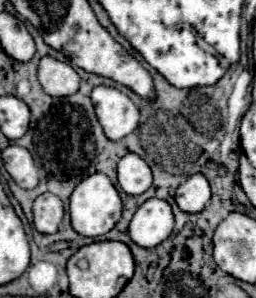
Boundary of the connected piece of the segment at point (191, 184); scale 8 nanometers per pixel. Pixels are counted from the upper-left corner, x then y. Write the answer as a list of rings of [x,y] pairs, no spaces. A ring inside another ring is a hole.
[[[204,175],[188,177],[176,189],[176,203],[184,213],[200,213],[210,201],[210,185]]]

